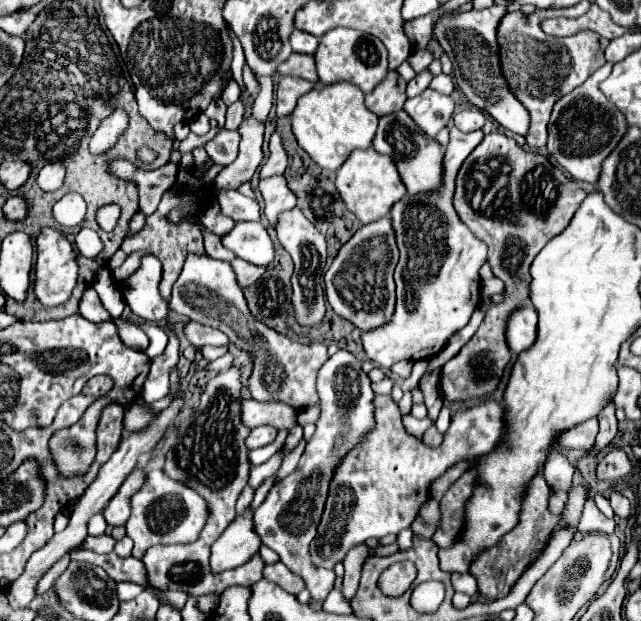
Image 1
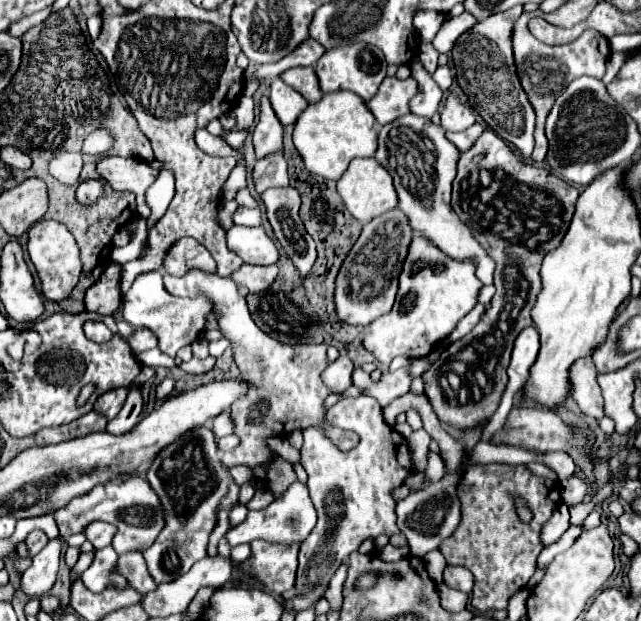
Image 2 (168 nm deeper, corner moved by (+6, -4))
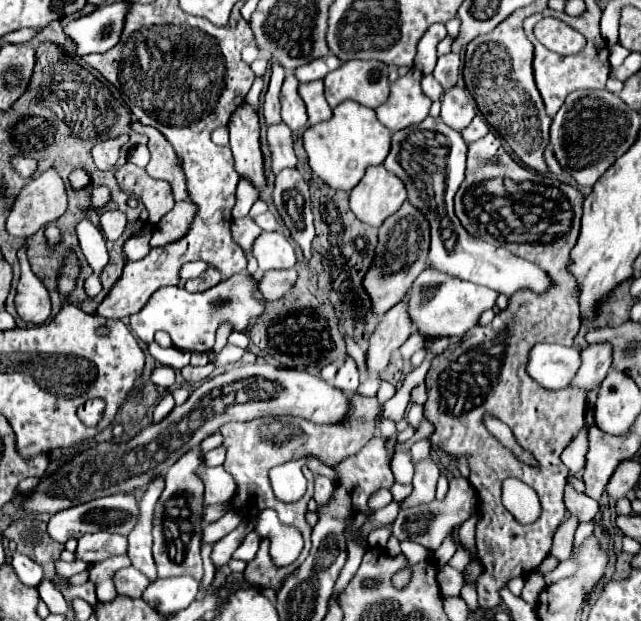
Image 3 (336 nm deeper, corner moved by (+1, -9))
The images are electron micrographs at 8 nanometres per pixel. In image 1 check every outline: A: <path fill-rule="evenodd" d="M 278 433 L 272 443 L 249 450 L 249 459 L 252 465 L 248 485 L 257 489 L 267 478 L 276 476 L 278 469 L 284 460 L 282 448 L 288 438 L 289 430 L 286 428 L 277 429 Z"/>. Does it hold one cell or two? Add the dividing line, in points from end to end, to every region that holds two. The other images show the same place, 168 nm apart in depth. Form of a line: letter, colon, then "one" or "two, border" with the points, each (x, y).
A: two, border (281, 451), (277, 451), (263, 462), (252, 466)

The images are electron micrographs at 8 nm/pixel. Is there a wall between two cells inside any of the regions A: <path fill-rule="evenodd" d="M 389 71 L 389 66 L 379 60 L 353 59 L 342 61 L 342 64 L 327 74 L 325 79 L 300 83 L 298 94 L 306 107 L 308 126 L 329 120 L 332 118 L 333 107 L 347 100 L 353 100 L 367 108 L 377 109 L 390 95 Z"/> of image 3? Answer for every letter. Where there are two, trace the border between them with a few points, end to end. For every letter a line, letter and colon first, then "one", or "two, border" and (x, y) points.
A: two, border (324, 79), (324, 98), (332, 107)

